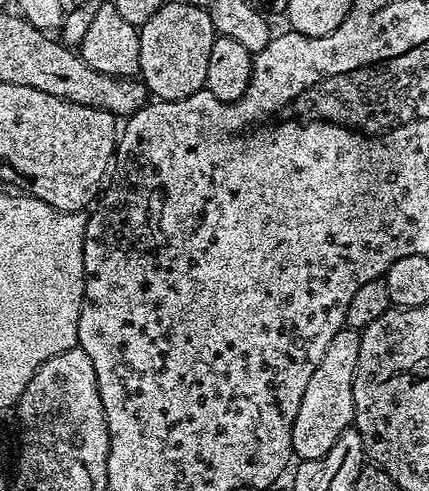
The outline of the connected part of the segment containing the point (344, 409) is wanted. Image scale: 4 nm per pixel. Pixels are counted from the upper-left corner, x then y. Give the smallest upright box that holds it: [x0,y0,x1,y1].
[292,326,361,460]

